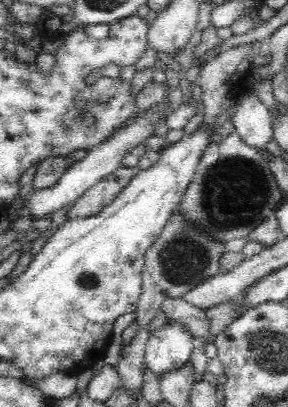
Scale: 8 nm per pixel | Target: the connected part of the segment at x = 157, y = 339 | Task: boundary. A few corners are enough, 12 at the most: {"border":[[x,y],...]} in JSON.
{"border":[[182,324],[152,332],[144,364],[160,381],[181,371],[195,347]]}

